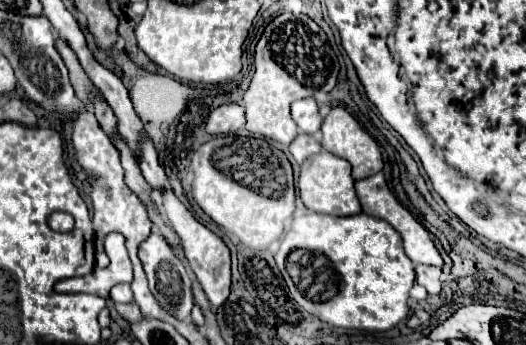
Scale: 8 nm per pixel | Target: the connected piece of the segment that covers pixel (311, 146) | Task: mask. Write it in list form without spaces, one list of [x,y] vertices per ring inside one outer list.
[[[322,126],[318,134],[298,134],[290,144],[290,154],[298,164],[302,164],[308,156],[318,152],[326,152],[322,148]]]

